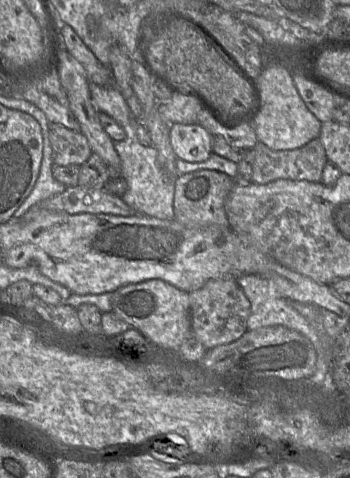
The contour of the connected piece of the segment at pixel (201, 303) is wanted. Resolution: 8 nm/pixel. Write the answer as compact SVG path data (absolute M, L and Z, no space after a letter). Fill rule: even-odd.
M235 277L208 280L201 288L189 293L192 335L207 350L239 339L247 331L251 304Z

